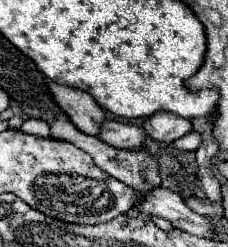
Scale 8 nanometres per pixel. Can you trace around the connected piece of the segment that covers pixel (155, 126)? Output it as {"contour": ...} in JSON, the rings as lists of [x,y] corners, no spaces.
{"contour":[[[158,112],[150,118],[144,120],[142,128],[146,130],[146,134],[158,142],[174,142],[182,136],[186,136],[188,132],[192,132],[192,122],[180,116],[174,116],[170,112]]]}

